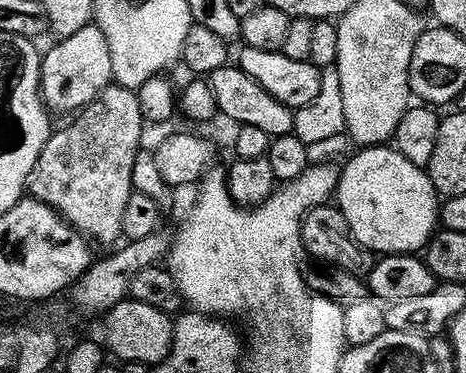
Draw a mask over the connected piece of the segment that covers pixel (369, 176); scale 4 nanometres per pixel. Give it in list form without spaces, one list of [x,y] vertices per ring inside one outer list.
[[[363,146],[358,149],[356,156],[351,156],[347,160],[347,165],[342,165],[339,173],[339,186],[337,189],[337,207],[343,212],[343,216],[347,219],[347,225],[351,233],[355,235],[355,241],[364,244],[376,254],[415,254],[420,250],[426,249],[427,243],[431,241],[432,236],[437,231],[439,224],[439,206],[440,197],[435,191],[433,182],[427,176],[424,169],[417,167],[413,162],[409,162],[409,158],[405,158],[405,154],[401,154],[393,146]]]

